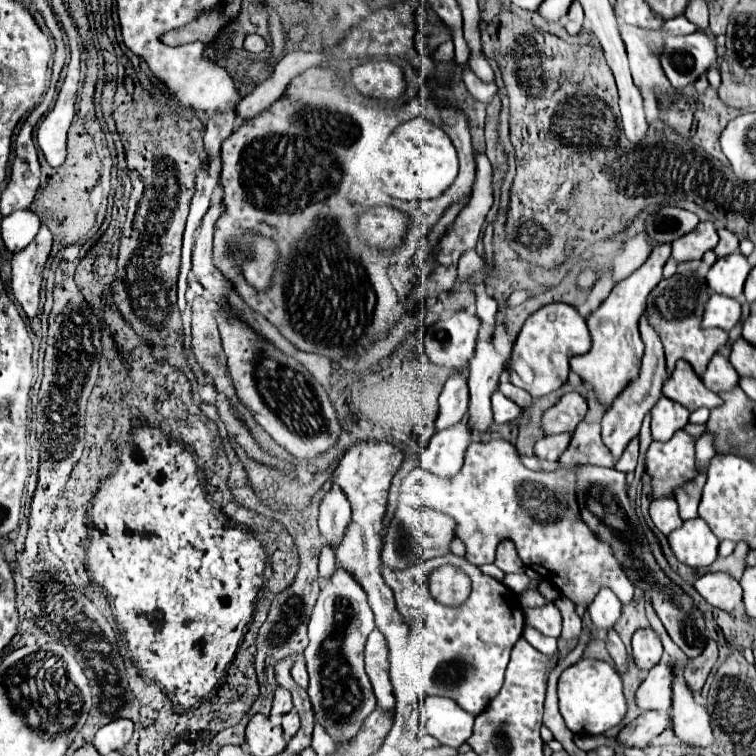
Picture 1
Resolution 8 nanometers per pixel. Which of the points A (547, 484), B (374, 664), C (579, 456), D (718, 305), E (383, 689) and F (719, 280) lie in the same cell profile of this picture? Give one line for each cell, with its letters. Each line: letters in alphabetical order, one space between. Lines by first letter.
A C
B E
D
F

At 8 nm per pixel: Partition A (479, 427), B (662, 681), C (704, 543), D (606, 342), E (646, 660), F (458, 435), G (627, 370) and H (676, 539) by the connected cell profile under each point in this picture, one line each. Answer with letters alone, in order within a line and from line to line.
A
B
C H
D G
E
F

